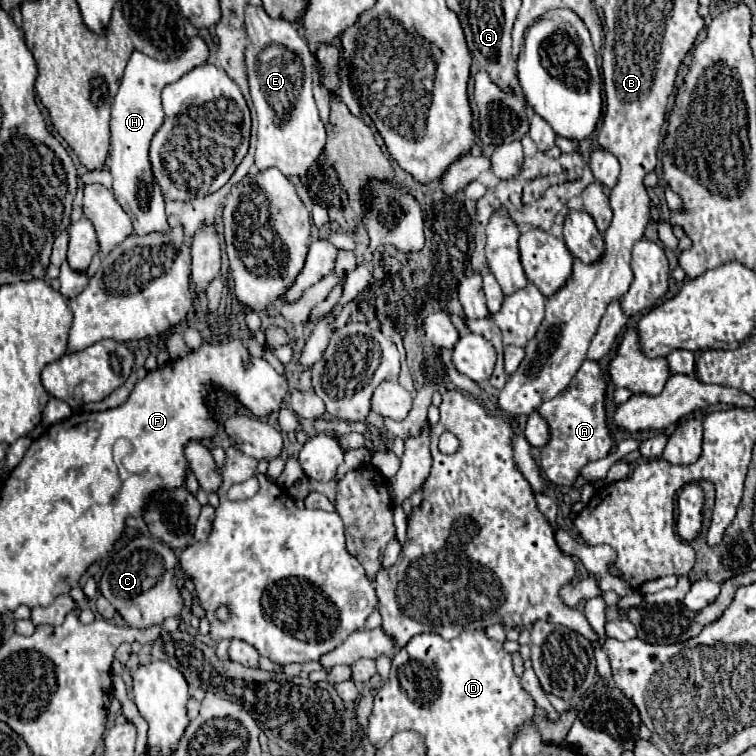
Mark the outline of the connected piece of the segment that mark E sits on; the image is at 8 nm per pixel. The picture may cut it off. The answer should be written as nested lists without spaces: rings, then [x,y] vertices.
[[[246,5],[246,33],[250,37],[250,47],[246,49],[246,67],[250,95],[258,113],[258,147],[256,147],[256,167],[260,171],[268,167],[278,167],[284,175],[304,177],[308,169],[316,163],[318,155],[326,145],[324,123],[320,121],[316,101],[312,95],[312,55],[306,39],[302,39],[298,27],[286,19],[272,19],[262,7]]]

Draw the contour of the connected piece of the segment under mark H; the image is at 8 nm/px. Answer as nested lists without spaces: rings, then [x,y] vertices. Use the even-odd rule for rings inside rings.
[[[200,35],[190,37],[182,53],[172,61],[160,61],[140,51],[134,51],[120,79],[120,89],[112,103],[110,155],[106,161],[106,169],[110,169],[112,179],[114,179],[114,195],[118,203],[122,205],[122,209],[132,217],[134,233],[138,235],[168,231],[166,213],[164,213],[164,197],[152,175],[152,167],[148,161],[150,139],[154,137],[154,133],[164,121],[164,111],[160,105],[160,91],[168,83],[178,81],[190,69],[206,63],[208,55],[210,55],[208,43]]]

